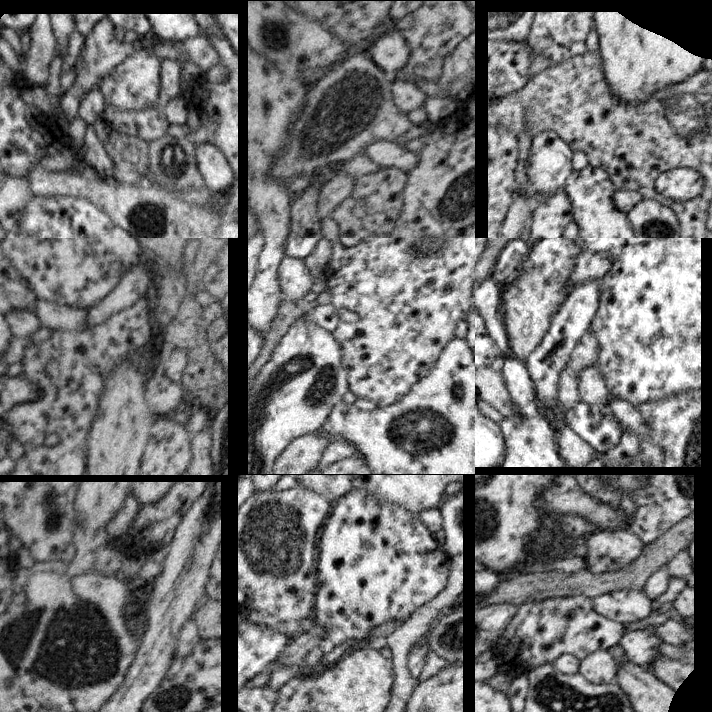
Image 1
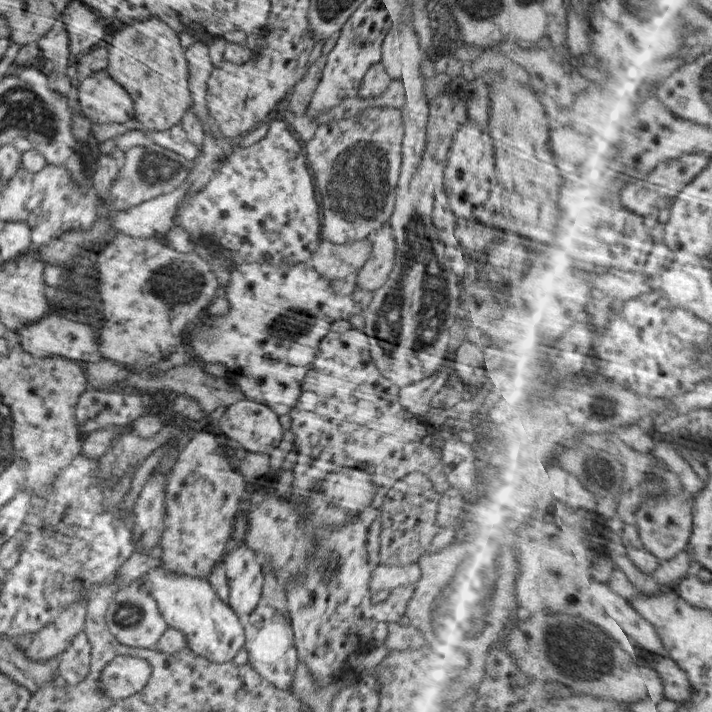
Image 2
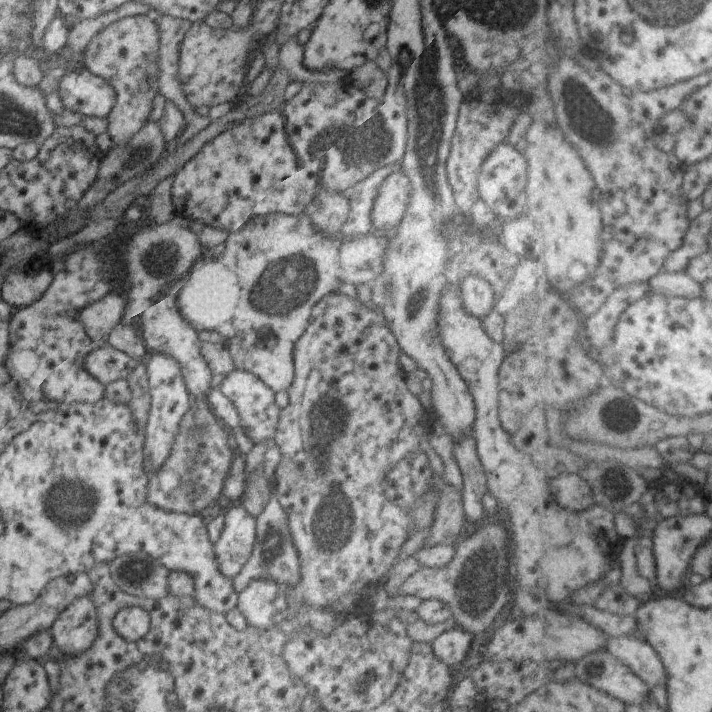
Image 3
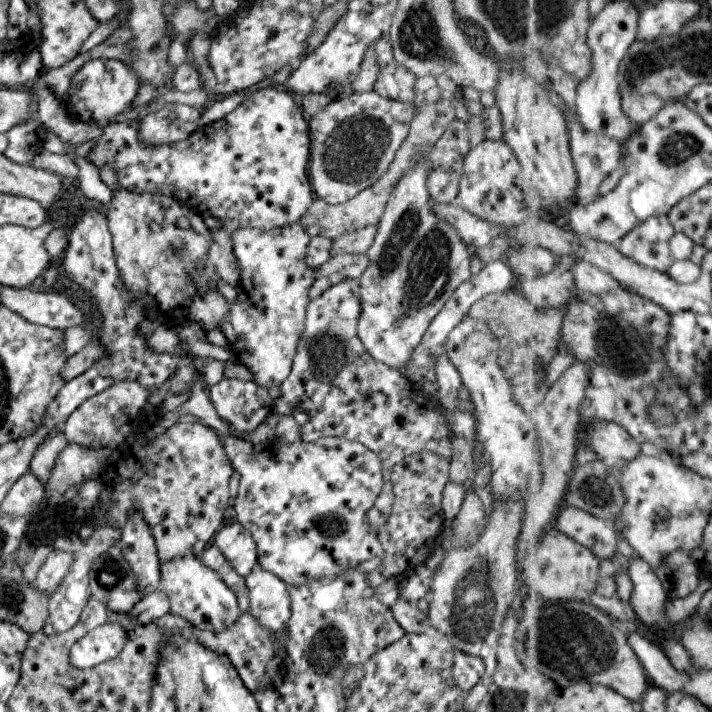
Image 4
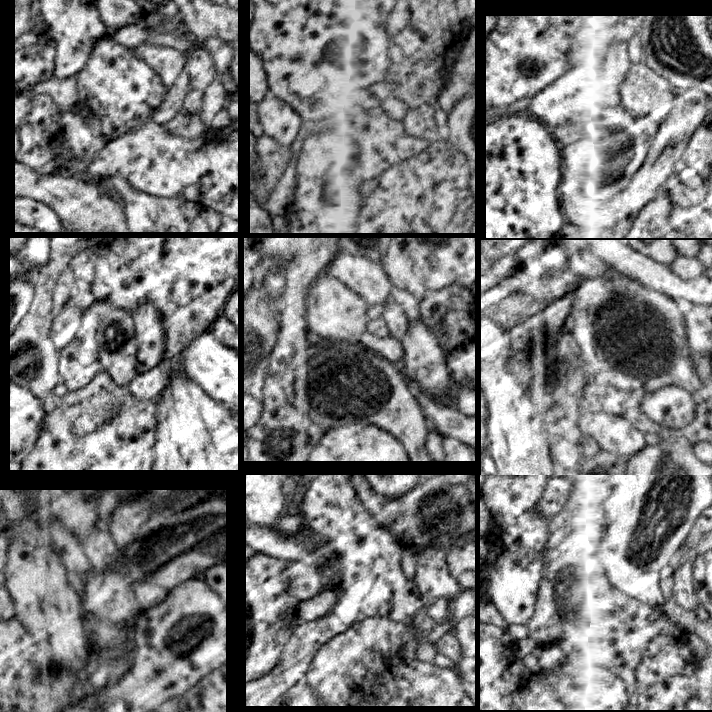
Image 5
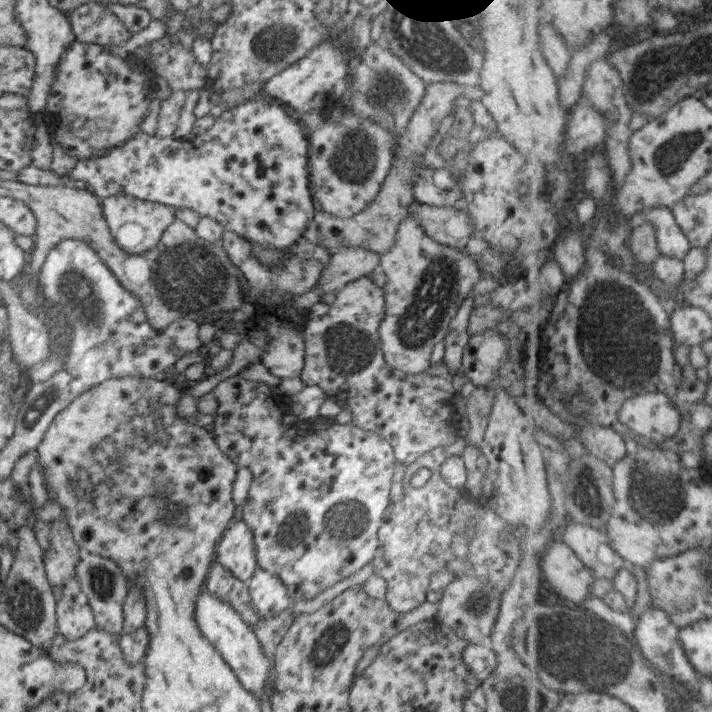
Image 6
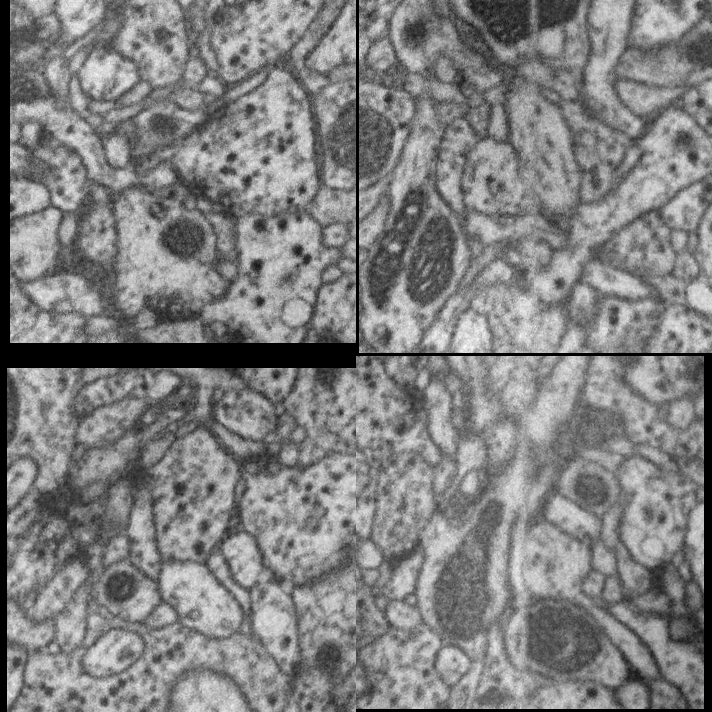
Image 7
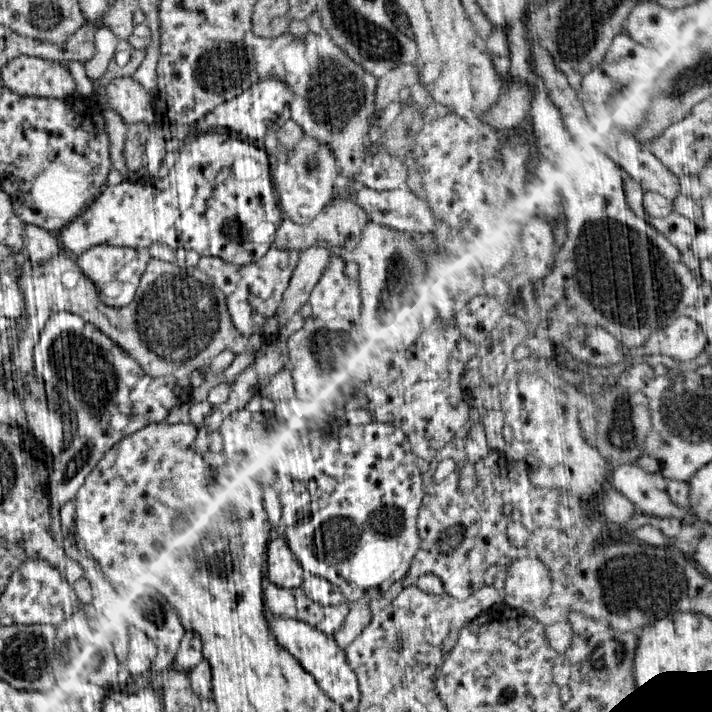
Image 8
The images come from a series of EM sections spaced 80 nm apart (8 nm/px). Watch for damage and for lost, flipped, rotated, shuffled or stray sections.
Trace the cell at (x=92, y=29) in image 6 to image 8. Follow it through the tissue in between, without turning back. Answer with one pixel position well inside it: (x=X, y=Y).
(x=34, y=77)

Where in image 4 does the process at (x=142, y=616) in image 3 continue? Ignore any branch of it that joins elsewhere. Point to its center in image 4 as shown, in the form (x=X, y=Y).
(x=103, y=643)

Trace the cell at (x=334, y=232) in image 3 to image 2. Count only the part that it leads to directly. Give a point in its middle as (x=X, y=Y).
(x=330, y=262)

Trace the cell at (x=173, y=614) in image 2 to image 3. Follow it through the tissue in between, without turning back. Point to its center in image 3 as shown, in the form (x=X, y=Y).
(x=72, y=491)

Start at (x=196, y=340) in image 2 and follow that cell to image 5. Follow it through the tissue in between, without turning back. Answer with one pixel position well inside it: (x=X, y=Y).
(x=516, y=543)

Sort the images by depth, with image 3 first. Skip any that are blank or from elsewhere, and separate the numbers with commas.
3, 1, 2, 7, 4, 5, 6, 8

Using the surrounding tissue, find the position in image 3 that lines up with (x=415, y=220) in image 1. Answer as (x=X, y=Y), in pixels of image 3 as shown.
(x=368, y=493)

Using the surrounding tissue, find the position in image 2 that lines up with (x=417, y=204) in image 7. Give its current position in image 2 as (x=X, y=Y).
(x=417, y=251)

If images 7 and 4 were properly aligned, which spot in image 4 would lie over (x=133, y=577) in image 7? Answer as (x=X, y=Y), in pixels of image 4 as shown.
(x=126, y=565)

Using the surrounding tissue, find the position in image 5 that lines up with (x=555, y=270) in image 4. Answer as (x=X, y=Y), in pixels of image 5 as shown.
(x=561, y=264)

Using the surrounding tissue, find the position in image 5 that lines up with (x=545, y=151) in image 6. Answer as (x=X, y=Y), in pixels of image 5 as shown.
(x=58, y=632)

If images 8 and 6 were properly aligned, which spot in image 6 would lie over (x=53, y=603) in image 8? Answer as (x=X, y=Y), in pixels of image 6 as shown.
(x=7, y=538)

